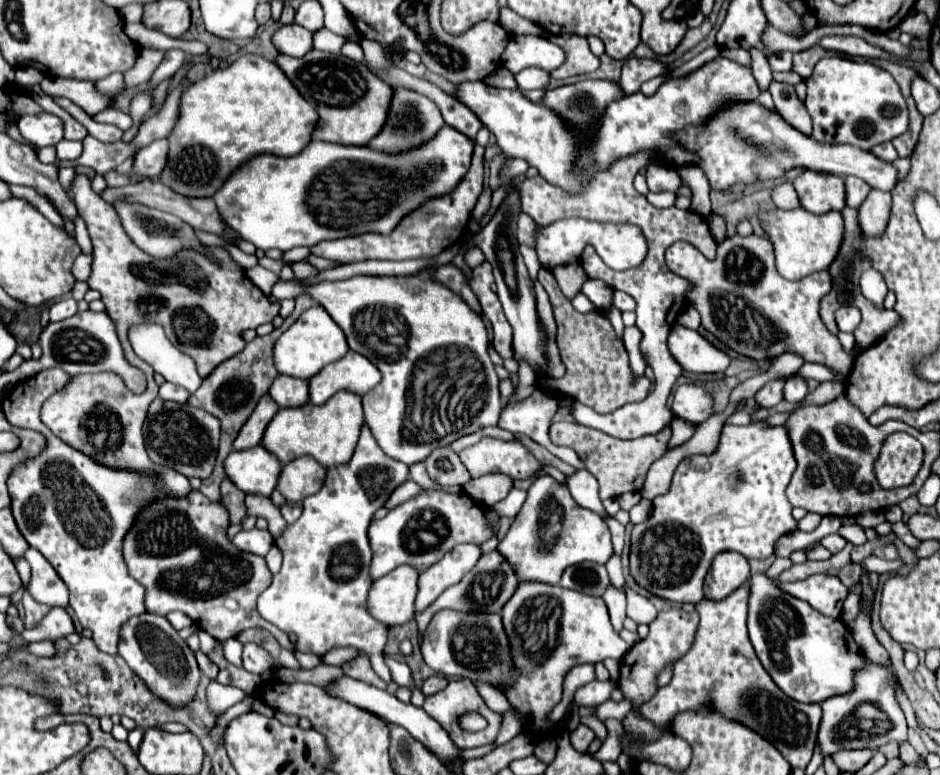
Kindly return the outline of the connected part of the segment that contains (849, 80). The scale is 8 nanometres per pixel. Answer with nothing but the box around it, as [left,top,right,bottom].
[805,56,907,150]

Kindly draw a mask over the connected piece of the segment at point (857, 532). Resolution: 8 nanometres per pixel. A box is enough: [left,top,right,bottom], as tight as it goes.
[839,524,867,546]

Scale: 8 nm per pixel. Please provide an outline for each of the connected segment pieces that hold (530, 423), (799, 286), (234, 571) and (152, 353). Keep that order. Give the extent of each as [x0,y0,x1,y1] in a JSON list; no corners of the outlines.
[[497,390,585,470],[665,234,853,374],[123,490,293,650],[129,324,201,392]]

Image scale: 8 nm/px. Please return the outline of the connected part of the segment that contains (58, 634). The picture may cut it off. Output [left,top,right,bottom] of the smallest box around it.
[23,608,75,642]

